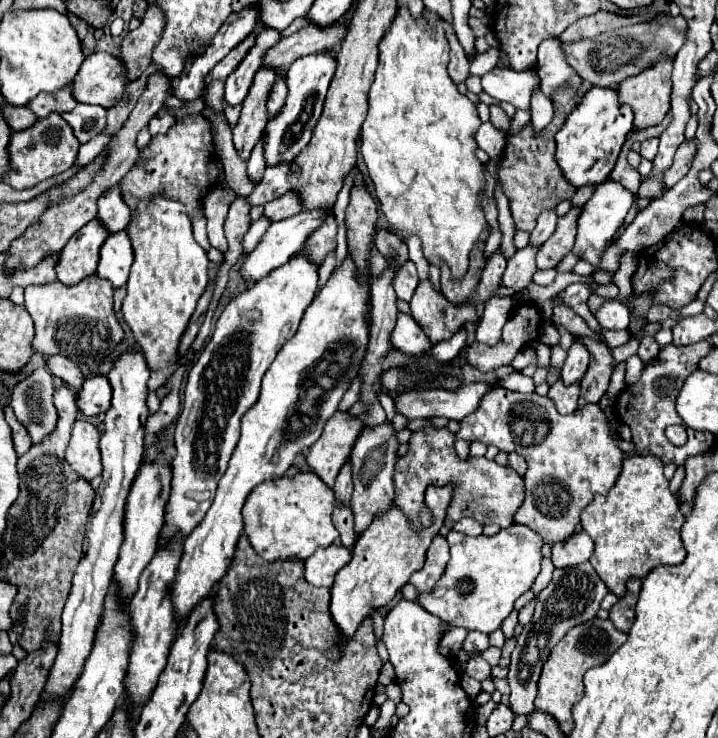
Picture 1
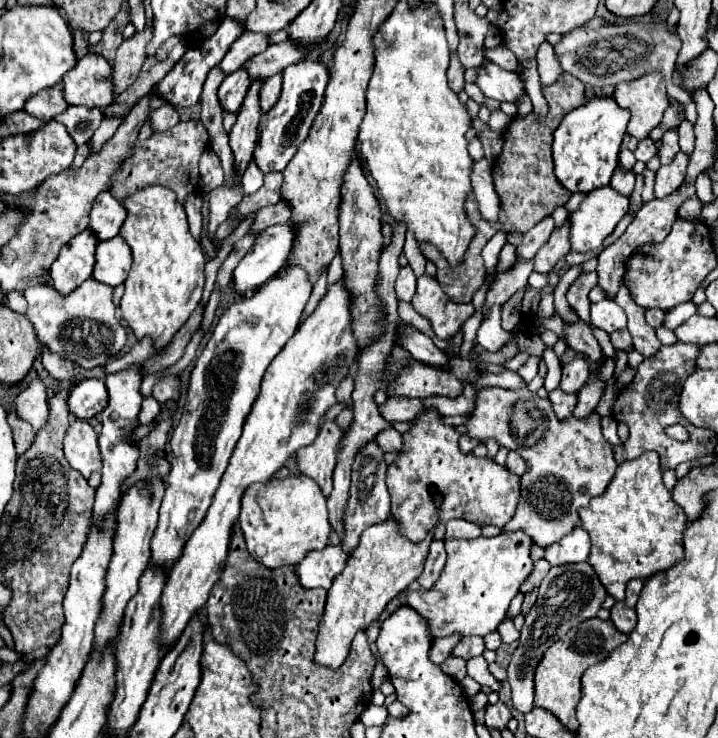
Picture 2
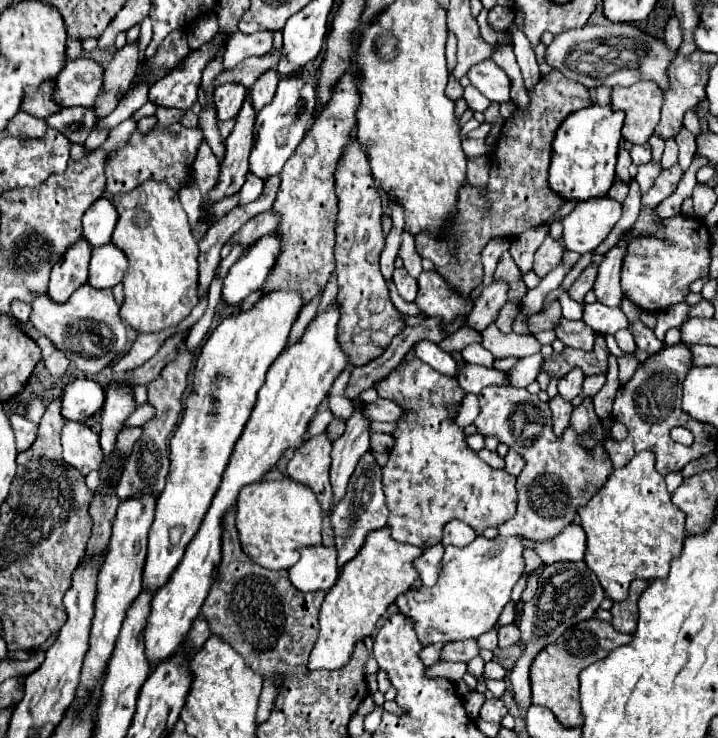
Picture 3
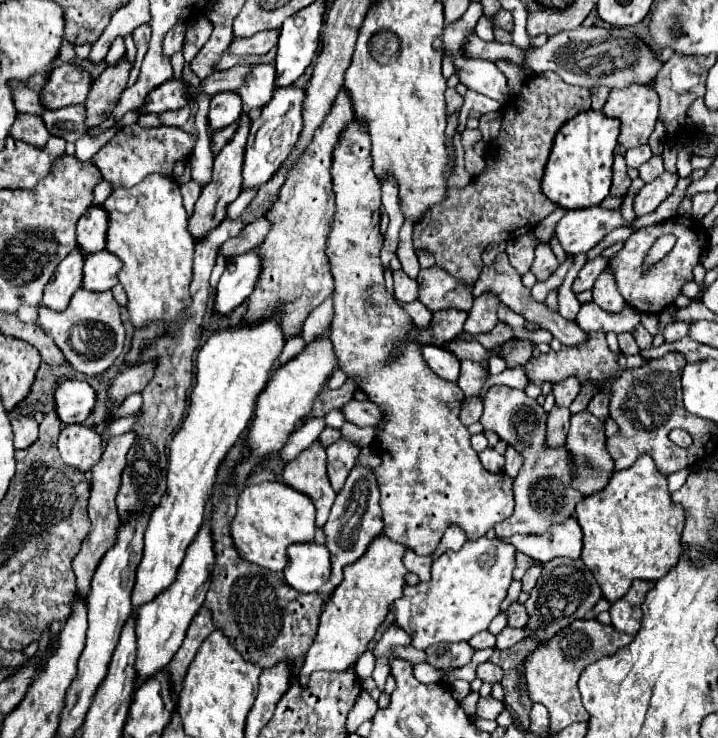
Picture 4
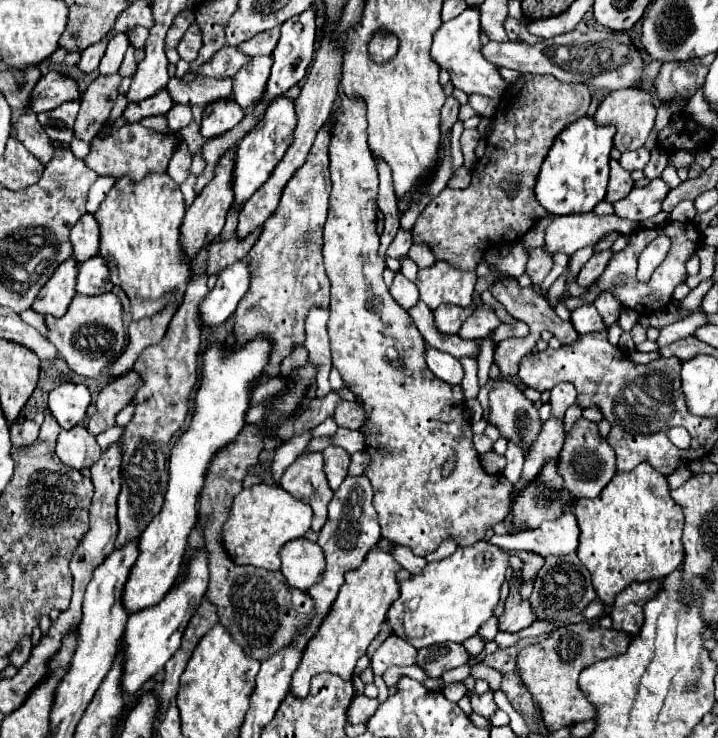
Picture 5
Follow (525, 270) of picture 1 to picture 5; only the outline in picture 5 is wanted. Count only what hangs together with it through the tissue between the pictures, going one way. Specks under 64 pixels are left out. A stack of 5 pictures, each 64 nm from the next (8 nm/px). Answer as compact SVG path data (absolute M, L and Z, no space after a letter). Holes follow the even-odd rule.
M480 304L478 310L462 324L462 328L458 330L458 336L462 340L482 340L500 324L502 320L496 316L496 312L490 306Z

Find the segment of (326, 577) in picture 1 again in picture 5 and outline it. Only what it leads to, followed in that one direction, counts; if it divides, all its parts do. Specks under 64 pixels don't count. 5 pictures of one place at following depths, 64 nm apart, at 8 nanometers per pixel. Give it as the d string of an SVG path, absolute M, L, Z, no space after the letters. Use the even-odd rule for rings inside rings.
M306 538L292 540L280 550L282 568L286 582L292 588L308 590L312 584L316 584L324 572L324 554L316 542L310 542Z

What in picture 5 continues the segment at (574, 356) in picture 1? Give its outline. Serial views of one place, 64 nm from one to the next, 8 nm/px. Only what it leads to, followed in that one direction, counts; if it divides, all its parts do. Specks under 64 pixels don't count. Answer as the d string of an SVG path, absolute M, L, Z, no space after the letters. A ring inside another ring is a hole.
M562 382L550 392L550 406L552 406L552 418L564 418L566 408L570 408L576 400L576 388L570 382Z

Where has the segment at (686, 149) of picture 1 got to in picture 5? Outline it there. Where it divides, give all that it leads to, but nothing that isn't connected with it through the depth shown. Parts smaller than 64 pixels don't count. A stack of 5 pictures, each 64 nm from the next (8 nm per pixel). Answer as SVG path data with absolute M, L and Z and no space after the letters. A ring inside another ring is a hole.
M662 178L652 180L644 188L634 188L626 198L614 202L614 214L634 222L644 222L660 212L660 204L668 194L668 186Z

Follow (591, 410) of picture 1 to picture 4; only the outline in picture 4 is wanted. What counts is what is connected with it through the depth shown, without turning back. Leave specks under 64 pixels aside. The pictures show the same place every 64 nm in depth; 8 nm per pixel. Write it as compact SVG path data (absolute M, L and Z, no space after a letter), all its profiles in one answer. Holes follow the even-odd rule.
M492 386L484 398L484 414L480 418L484 430L494 430L500 436L500 440L514 446L524 456L524 464L528 466L514 480L514 514L508 520L494 526L496 536L542 534L548 526L570 518L574 514L574 506L584 498L578 490L570 486L570 452L564 446L546 446L546 418L548 414L542 410L542 406L534 398L528 398L524 390Z

